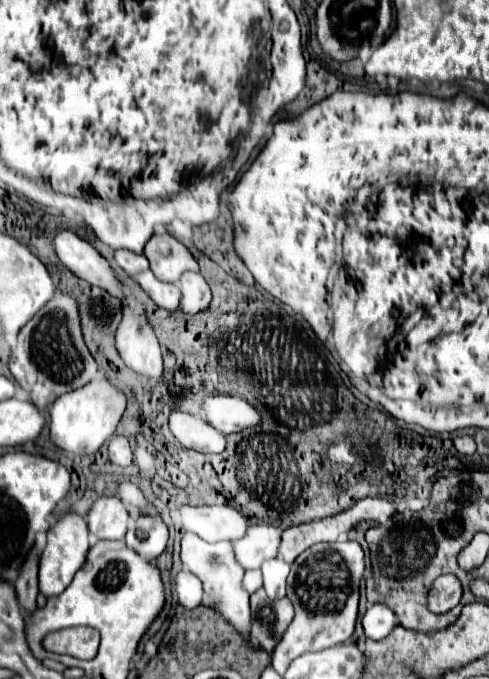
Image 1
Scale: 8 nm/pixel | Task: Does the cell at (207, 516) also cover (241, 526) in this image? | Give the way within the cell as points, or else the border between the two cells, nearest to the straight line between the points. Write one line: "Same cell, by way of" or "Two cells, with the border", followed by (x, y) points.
Same cell, by way of (223, 526)

